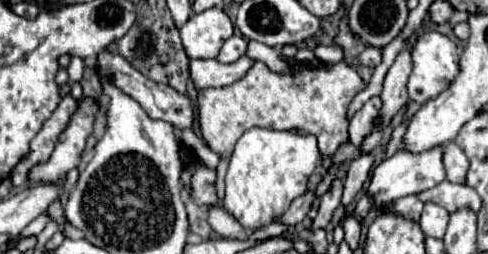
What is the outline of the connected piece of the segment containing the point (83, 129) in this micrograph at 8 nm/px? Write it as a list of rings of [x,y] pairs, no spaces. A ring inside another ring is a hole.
[[[84,99],[80,109],[70,117],[68,129],[60,135],[60,141],[58,141],[50,161],[36,165],[30,171],[30,179],[56,181],[58,177],[66,175],[72,167],[78,167],[86,139],[88,139],[88,135],[92,135],[92,125],[94,125],[96,113],[98,113],[96,101]]]

